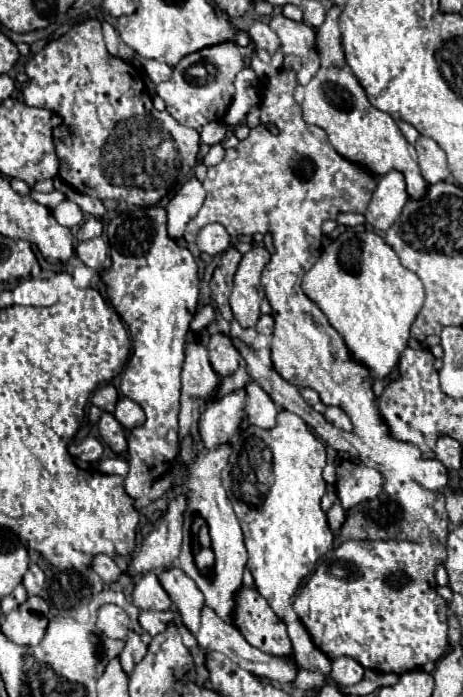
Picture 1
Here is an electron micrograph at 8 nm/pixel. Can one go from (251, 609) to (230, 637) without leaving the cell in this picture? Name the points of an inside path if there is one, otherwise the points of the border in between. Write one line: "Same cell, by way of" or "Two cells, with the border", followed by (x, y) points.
Two cells, with the border (232, 622), (249, 645), (257, 647), (257, 649), (269, 655), (276, 655), (280, 658), (294, 658)

